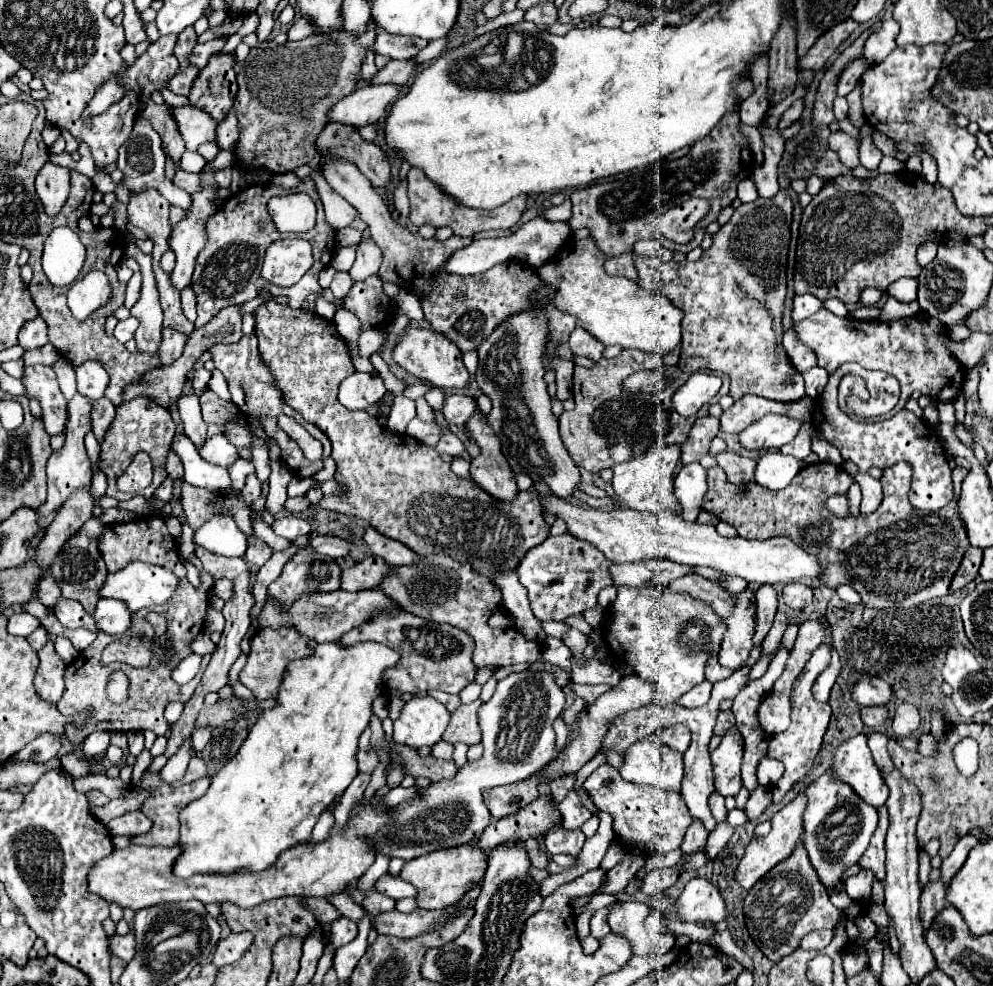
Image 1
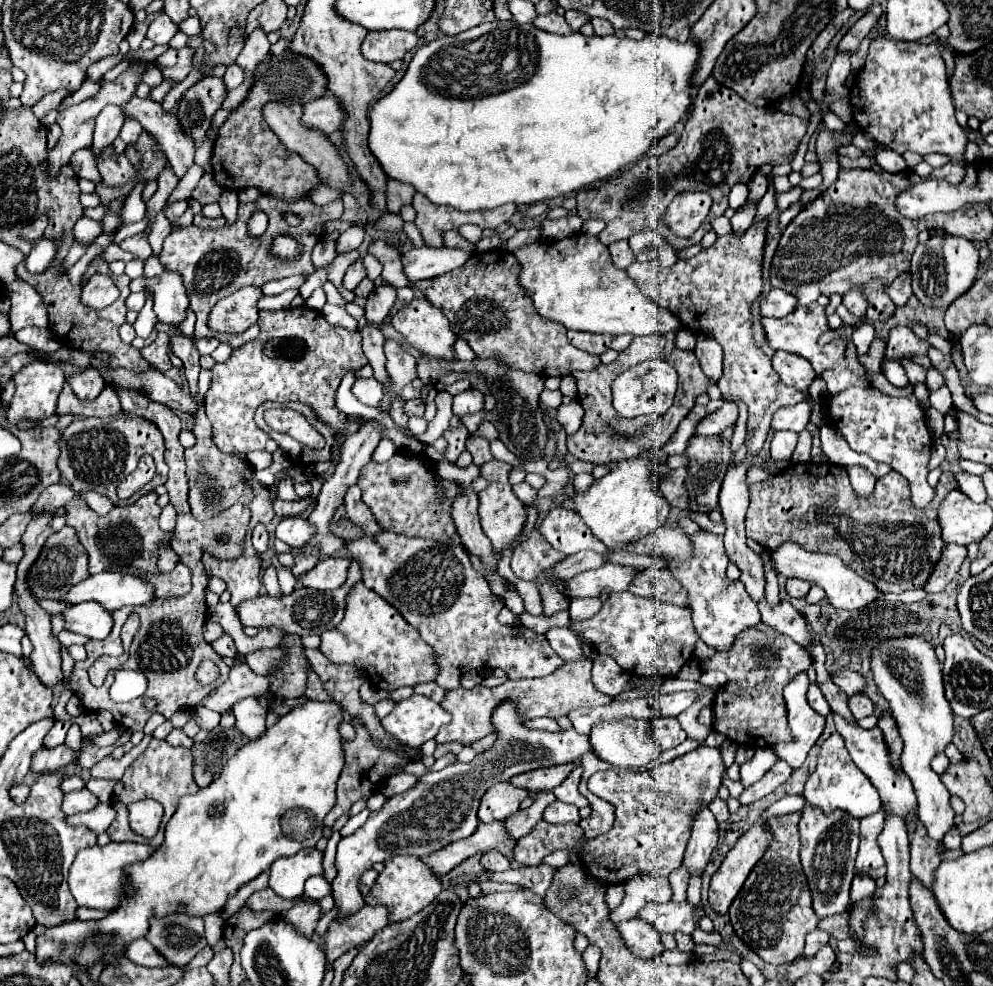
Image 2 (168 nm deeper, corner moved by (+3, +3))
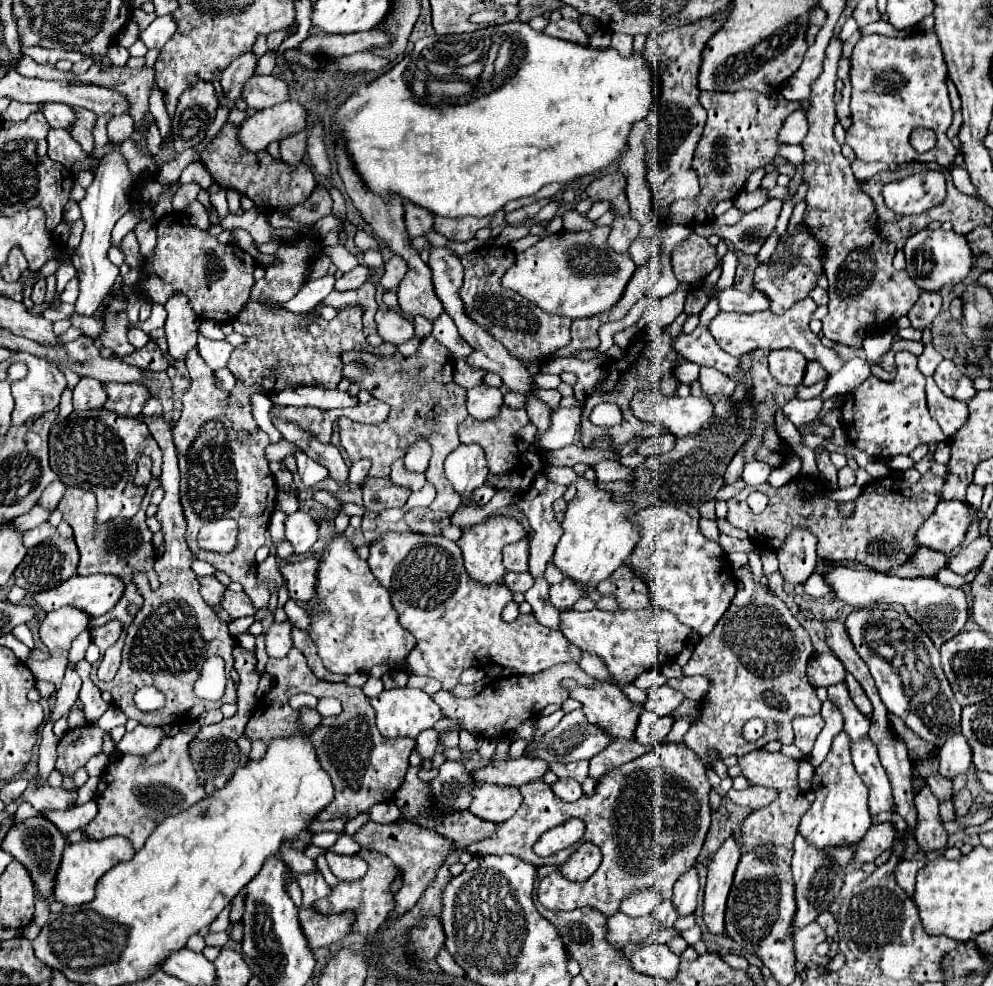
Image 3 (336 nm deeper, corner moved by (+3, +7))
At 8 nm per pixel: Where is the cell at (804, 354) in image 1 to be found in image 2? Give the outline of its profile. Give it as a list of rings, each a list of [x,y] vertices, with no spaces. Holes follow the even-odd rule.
[[[776,351],[772,357],[772,365],[784,385],[808,393],[808,385],[814,381],[816,375],[810,363],[806,363],[806,359],[798,355],[786,355],[784,351]]]

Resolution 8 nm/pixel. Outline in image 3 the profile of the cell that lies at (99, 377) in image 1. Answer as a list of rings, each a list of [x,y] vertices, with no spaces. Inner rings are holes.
[[[82,377],[72,395],[74,411],[98,409],[98,407],[102,407],[104,401],[106,401],[106,391],[104,391],[102,383],[92,377]]]

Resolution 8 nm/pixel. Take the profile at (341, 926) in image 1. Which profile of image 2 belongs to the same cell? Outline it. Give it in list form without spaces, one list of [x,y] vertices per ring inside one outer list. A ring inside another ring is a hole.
[[[502,703],[502,707],[494,711],[494,725],[498,741],[492,749],[480,753],[472,763],[454,763],[442,771],[422,775],[412,789],[390,797],[380,811],[370,813],[368,821],[356,833],[340,839],[336,853],[338,875],[332,883],[332,895],[340,907],[336,919],[362,909],[364,903],[362,893],[358,891],[358,879],[372,867],[372,863],[384,861],[392,855],[422,857],[458,839],[470,837],[478,827],[476,811],[480,799],[492,785],[540,767],[578,763],[580,757],[592,749],[590,737],[578,733],[574,727],[558,733],[526,729],[522,719],[514,715],[514,707],[510,707],[510,703]]]

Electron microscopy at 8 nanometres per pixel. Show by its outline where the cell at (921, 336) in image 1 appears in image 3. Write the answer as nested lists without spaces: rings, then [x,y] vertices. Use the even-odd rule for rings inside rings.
[[[806,297],[798,303],[794,303],[782,315],[774,315],[772,311],[760,311],[760,313],[750,313],[750,315],[748,313],[718,313],[714,317],[714,321],[710,323],[710,333],[716,339],[716,343],[726,353],[730,353],[734,357],[740,357],[752,349],[768,349],[768,351],[772,351],[772,349],[796,349],[808,361],[818,361],[830,375],[834,375],[834,373],[838,373],[840,367],[844,367],[844,361],[836,351],[826,349],[820,343],[820,337],[810,331],[808,323],[810,323],[816,307],[818,305],[810,297]]]

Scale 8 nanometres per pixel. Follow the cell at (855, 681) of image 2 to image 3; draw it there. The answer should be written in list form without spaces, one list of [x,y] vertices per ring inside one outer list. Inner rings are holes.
[[[814,653],[806,673],[814,687],[830,687],[846,679],[846,669],[842,667],[842,663],[838,663],[838,659],[834,659],[832,653]]]

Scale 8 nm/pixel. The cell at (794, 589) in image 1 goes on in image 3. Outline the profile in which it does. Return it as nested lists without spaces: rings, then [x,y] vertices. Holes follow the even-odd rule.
[[[796,529],[786,537],[782,549],[776,553],[784,581],[794,585],[806,583],[818,563],[816,543],[816,537],[806,529]]]

